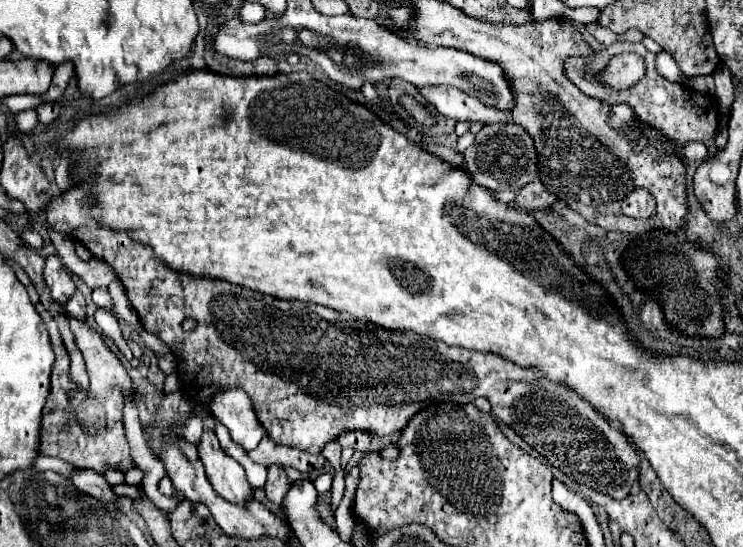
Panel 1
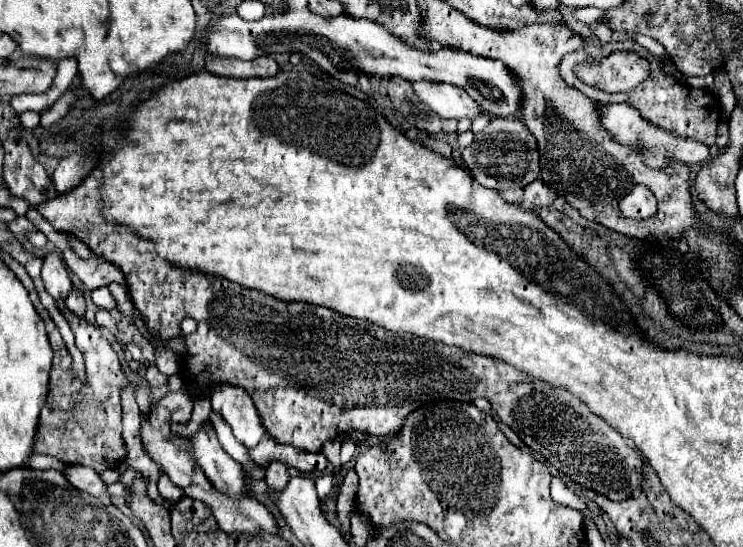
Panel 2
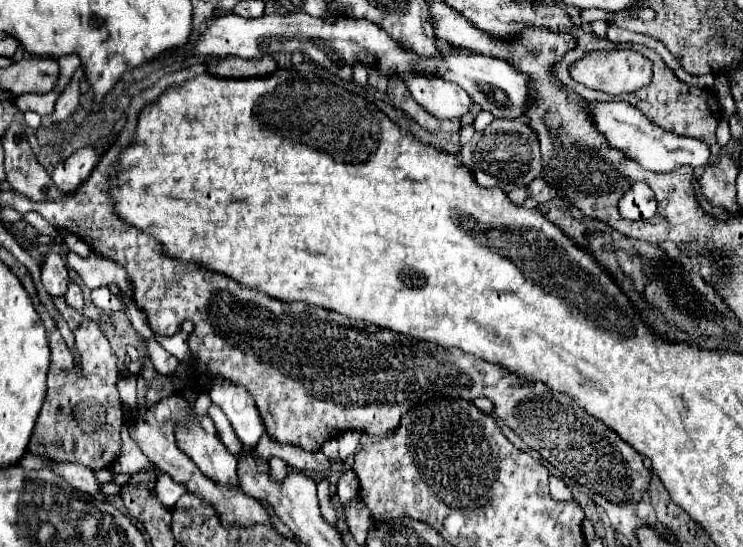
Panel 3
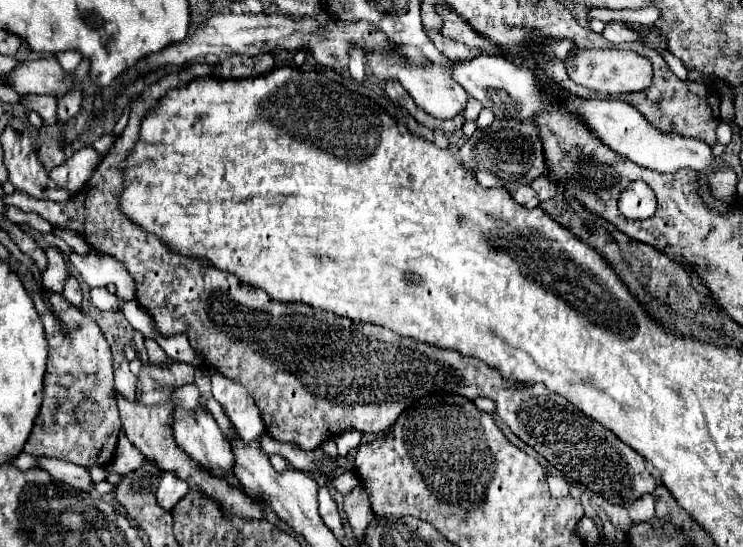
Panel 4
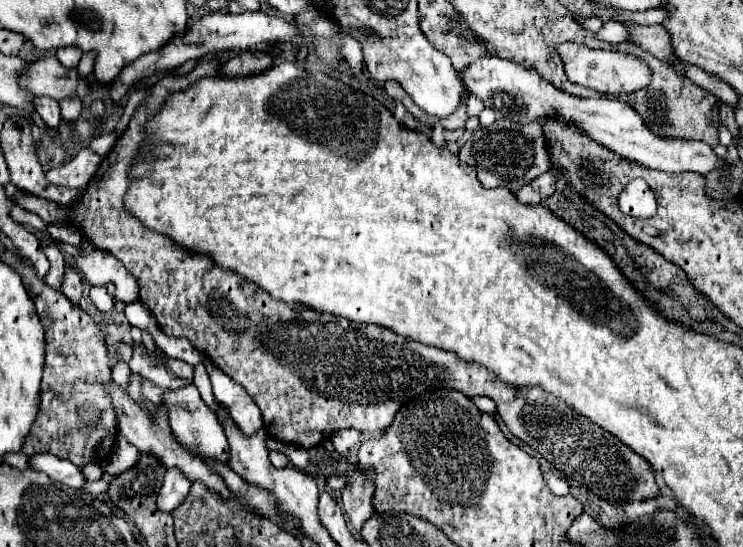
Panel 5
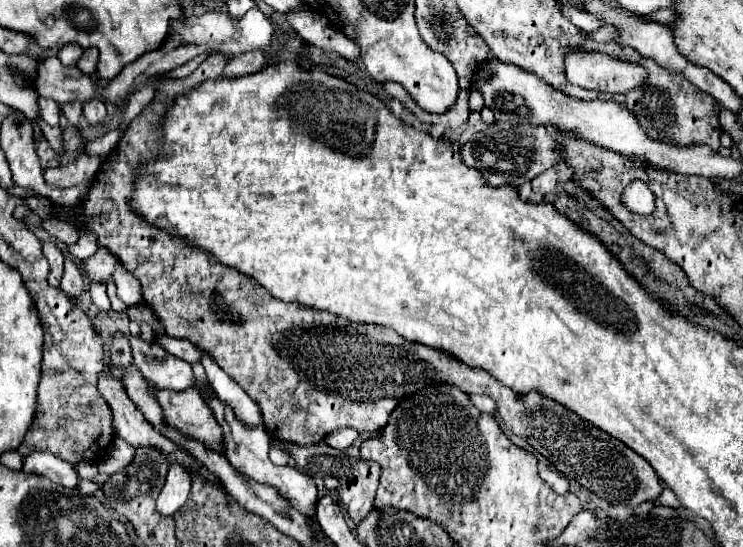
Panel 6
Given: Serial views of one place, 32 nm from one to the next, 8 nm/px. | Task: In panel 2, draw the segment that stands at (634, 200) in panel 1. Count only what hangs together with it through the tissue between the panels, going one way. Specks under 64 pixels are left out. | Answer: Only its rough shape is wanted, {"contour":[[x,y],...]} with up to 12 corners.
{"contour":[[636,186],[620,202],[628,218],[656,214],[656,198],[648,188]]}

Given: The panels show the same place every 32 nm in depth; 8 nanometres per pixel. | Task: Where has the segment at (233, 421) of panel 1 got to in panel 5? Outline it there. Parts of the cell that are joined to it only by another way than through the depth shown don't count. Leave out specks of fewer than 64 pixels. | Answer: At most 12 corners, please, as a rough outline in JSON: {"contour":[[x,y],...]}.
{"contour":[[204,366],[214,398],[244,436],[262,430],[262,416],[244,386]]}

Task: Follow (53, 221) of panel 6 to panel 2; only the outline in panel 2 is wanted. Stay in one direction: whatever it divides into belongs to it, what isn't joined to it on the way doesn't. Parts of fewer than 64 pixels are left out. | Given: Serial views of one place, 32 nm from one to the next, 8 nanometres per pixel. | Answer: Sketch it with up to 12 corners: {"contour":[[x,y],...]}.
{"contour":[[68,234],[70,246],[82,259],[88,259],[92,252],[78,238]]}

